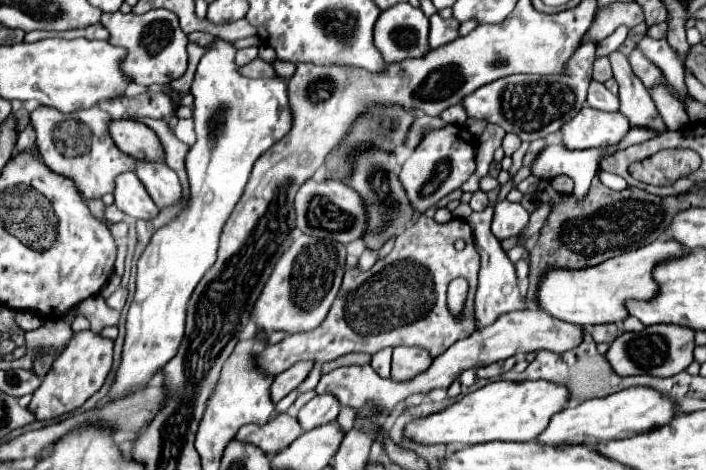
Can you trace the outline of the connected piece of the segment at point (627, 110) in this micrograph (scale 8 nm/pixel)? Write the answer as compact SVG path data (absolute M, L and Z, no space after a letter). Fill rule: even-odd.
M612 53L610 65L614 71L614 79L620 85L620 113L630 119L630 125L646 125L656 131L664 131L664 121L658 115L654 101L648 93L648 89L642 85L642 81L636 79L636 75L630 69L628 57L622 53Z

